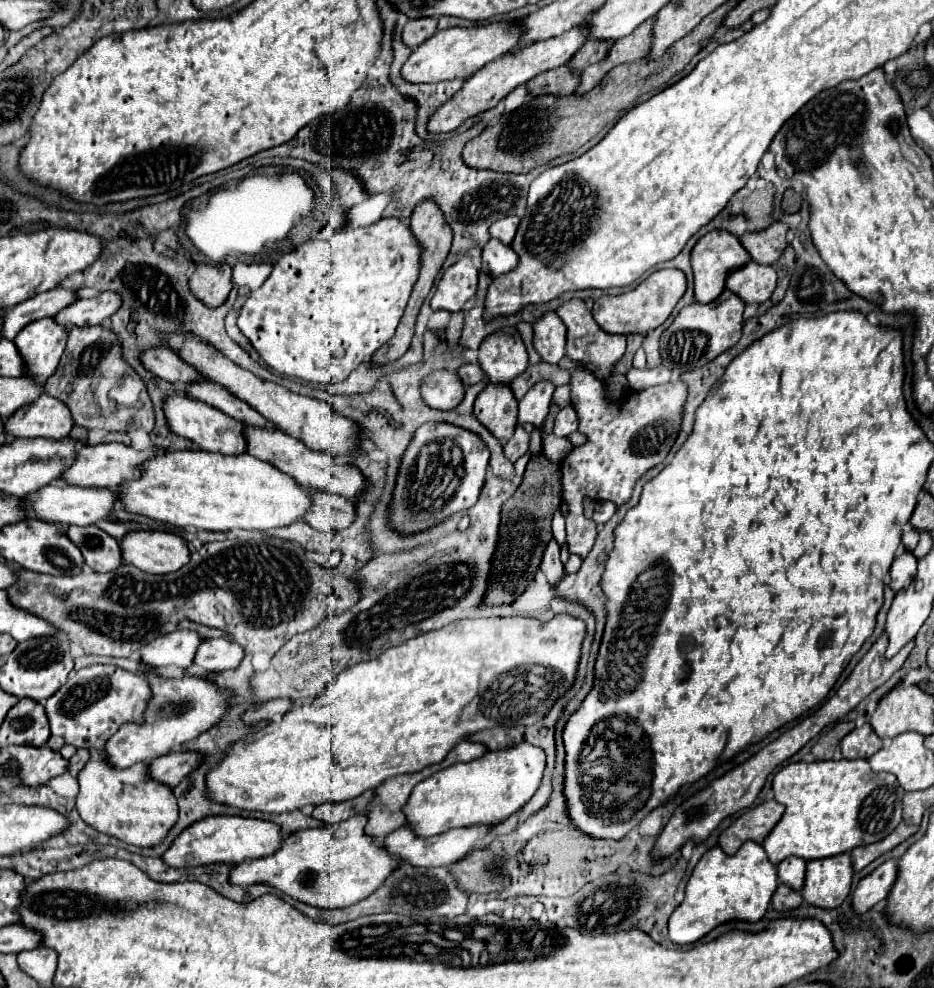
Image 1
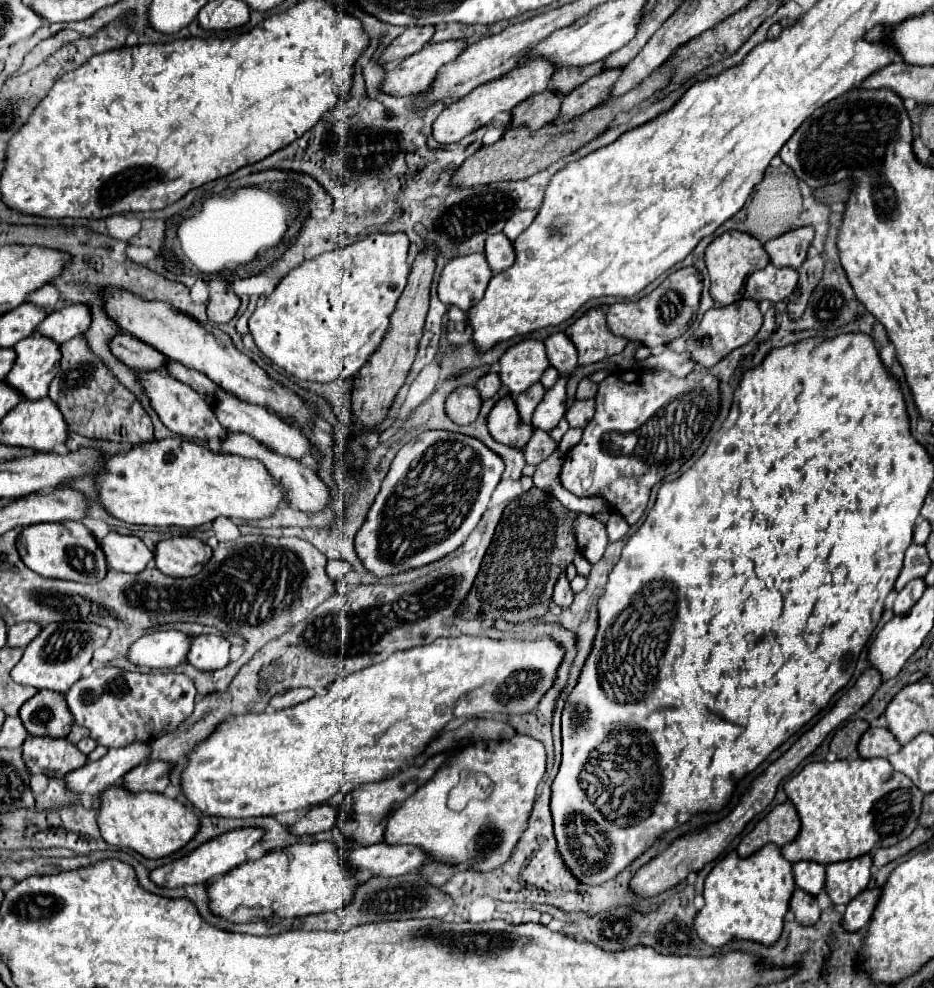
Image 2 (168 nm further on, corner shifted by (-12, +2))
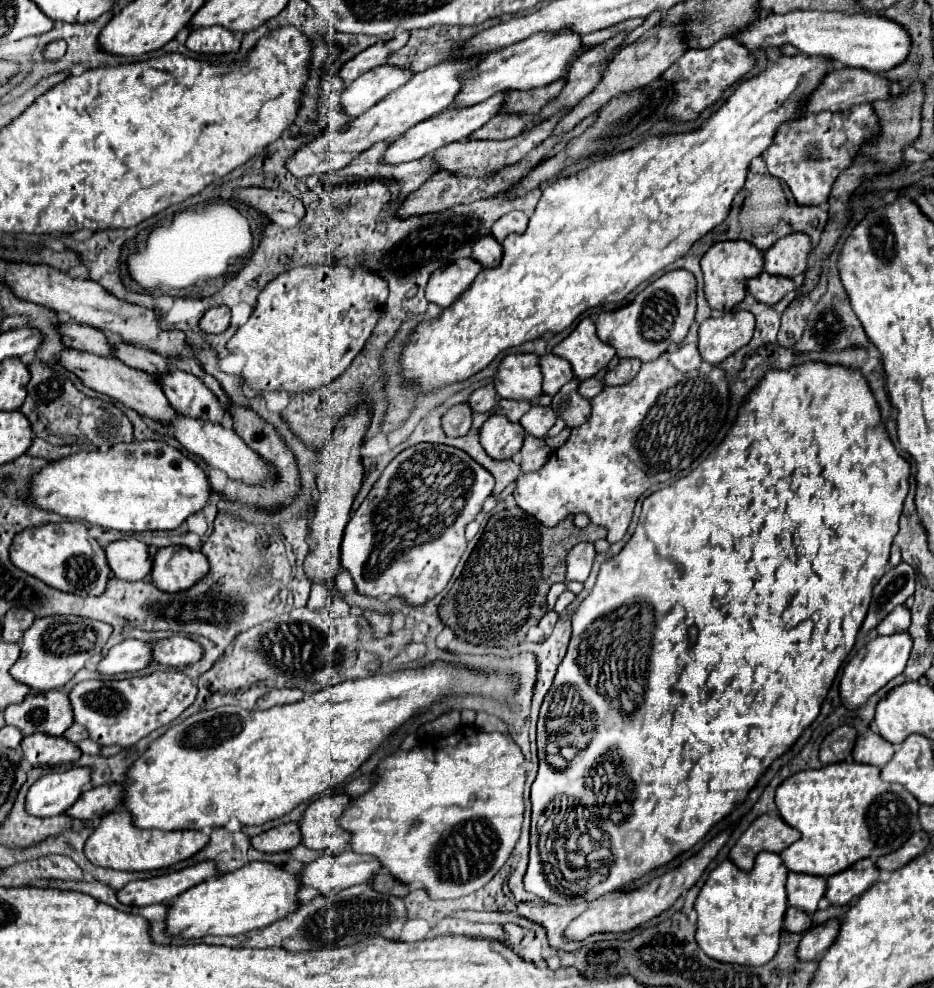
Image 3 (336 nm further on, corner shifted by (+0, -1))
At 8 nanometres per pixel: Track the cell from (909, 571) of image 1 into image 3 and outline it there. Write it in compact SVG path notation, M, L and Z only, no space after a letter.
M900 604L900 608L894 608L878 626L876 626L876 632L886 636L886 634L892 634L892 632L900 632L900 630L908 630L910 626L910 610Z

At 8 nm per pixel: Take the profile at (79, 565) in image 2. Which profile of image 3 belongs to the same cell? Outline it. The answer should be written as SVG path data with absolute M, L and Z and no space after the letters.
M80 522L24 528L24 532L18 532L14 536L14 542L10 546L10 560L16 568L32 574L48 586L78 596L102 594L110 576L102 546L94 538L90 538L86 526Z

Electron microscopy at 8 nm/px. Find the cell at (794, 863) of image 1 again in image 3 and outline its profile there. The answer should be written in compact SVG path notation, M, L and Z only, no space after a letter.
M788 874L786 892L788 892L788 904L794 908L800 908L808 914L818 910L818 902L824 896L826 880L822 876L808 876L808 874Z

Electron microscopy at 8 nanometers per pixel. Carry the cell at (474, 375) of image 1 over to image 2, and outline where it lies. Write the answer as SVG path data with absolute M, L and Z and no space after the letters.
M488 373L488 375L480 377L480 381L476 383L476 389L480 391L482 401L486 401L486 399L490 399L490 397L494 397L494 395L498 393L500 385L502 385L502 383L500 383L498 373Z

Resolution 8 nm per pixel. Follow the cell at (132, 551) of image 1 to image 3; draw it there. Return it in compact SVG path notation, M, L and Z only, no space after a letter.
M186 546L160 548L152 564L152 582L166 592L178 592L196 584L208 572L208 560L202 552Z

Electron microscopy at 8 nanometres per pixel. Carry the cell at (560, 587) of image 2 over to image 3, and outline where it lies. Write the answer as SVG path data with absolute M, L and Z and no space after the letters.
M550 610L550 612L546 612L546 614L542 616L542 620L540 620L540 628L542 628L544 636L548 636L548 634L552 632L552 628L554 628L556 620L558 620L558 614L556 614L556 610Z

